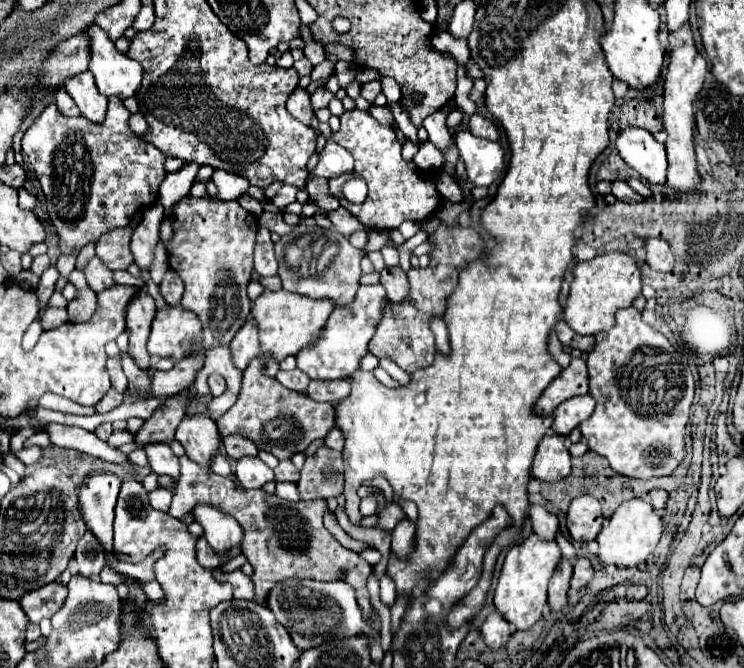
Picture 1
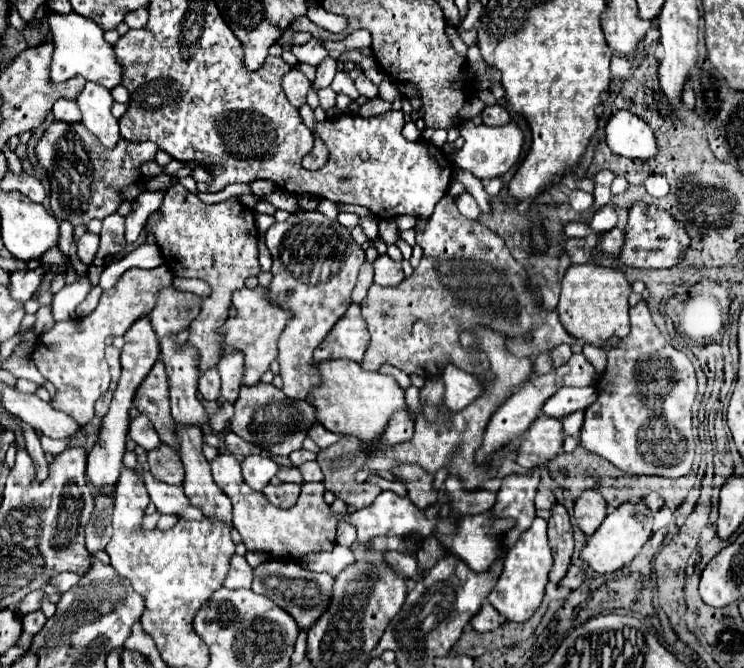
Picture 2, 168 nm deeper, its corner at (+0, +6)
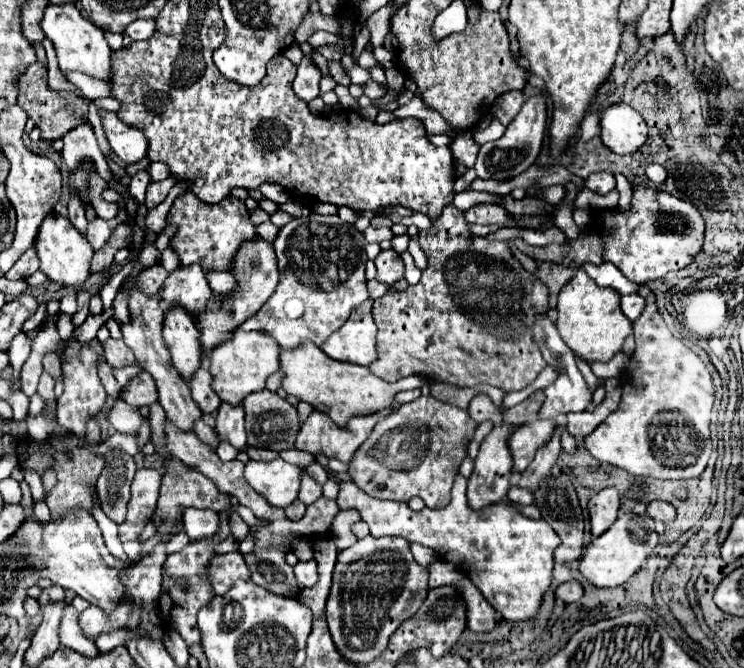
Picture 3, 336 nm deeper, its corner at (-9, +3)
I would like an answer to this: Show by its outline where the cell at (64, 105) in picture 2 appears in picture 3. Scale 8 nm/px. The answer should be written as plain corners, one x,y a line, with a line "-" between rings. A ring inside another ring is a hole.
83,123
83,127
75,127
75,131
69,131
65,137
63,137
63,159
67,163
67,169
73,173
79,169
81,161
83,159
91,159
97,169
99,169
99,175
107,181
111,179
111,169
97,145
97,139
95,139
95,133
91,129
89,123

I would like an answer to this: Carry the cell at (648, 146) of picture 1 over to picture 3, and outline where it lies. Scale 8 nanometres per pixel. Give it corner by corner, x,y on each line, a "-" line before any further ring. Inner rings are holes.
615,103
601,111
601,141
617,155
635,153
647,139
643,117
627,103

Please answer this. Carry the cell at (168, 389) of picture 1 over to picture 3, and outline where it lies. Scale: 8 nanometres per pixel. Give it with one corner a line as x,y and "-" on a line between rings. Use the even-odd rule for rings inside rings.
141,373
135,381
129,383
127,389
119,391
119,397
123,401
127,401
133,407
143,407
143,405
151,405
157,401
157,389
155,389
155,381
151,379
149,373

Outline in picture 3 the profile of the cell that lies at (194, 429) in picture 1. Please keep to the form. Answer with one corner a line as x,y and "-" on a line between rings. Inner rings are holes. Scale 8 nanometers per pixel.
179,305
169,307
163,319
163,339
171,351
175,369
185,377
185,381
189,381
203,363
203,349
195,319

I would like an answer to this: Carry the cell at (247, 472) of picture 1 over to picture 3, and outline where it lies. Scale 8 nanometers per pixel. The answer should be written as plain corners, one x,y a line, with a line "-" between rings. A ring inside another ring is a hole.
281,457
273,461
249,461
245,467
247,483
259,491
269,505
273,507
289,507
299,493
303,469
283,461

